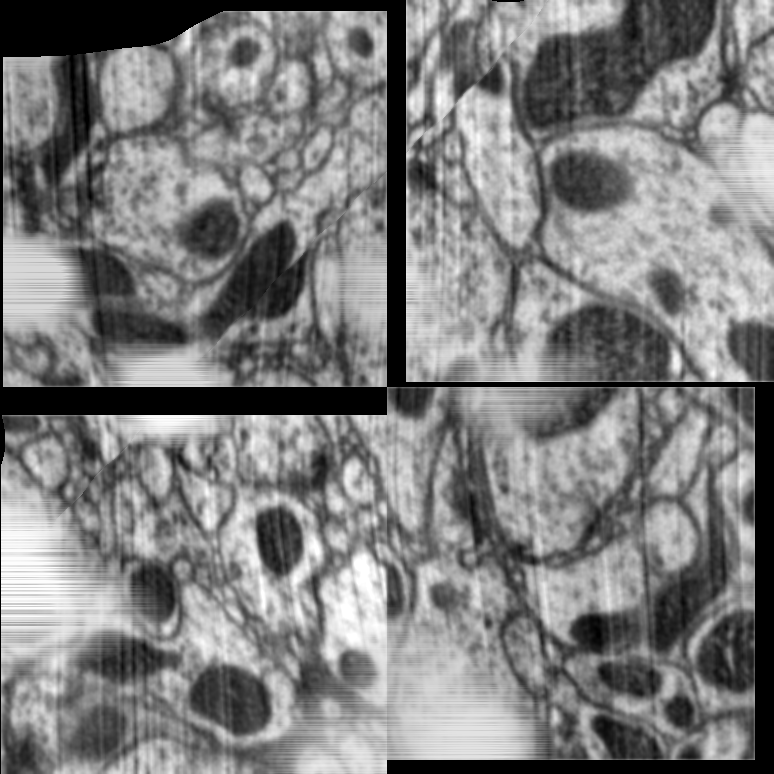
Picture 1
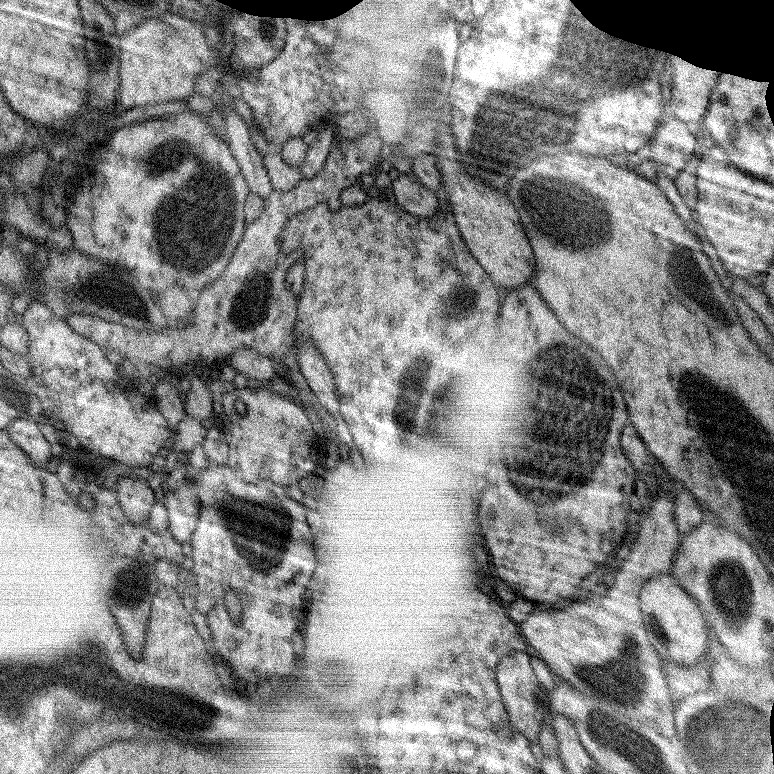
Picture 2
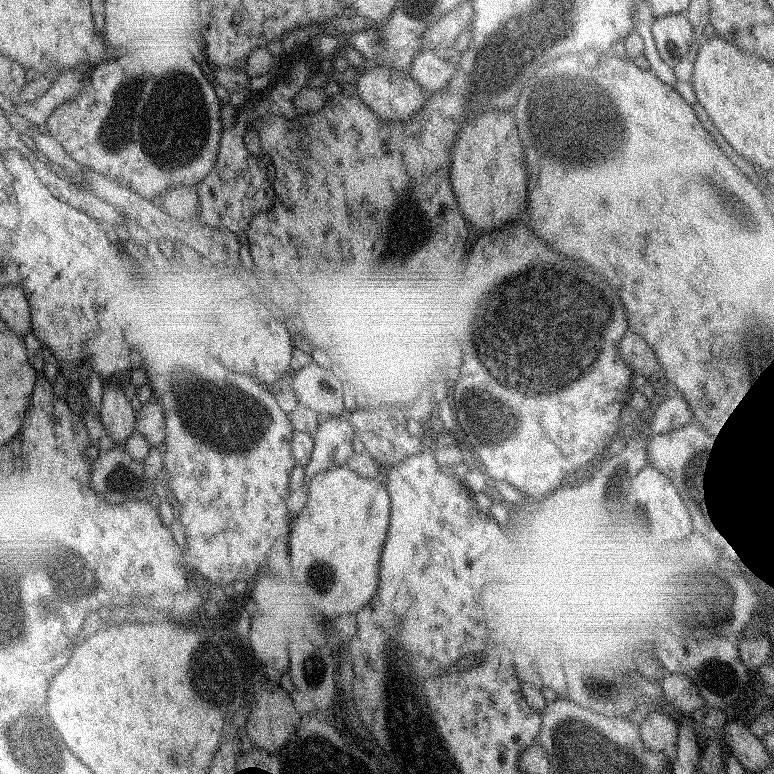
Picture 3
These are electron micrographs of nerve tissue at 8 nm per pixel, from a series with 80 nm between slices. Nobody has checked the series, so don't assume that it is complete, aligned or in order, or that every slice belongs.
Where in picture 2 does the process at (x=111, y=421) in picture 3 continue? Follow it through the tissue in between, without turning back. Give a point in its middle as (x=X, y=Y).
(x=135, y=495)

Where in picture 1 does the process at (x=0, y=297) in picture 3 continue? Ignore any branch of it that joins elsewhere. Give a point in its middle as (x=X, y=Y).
(x=47, y=460)

